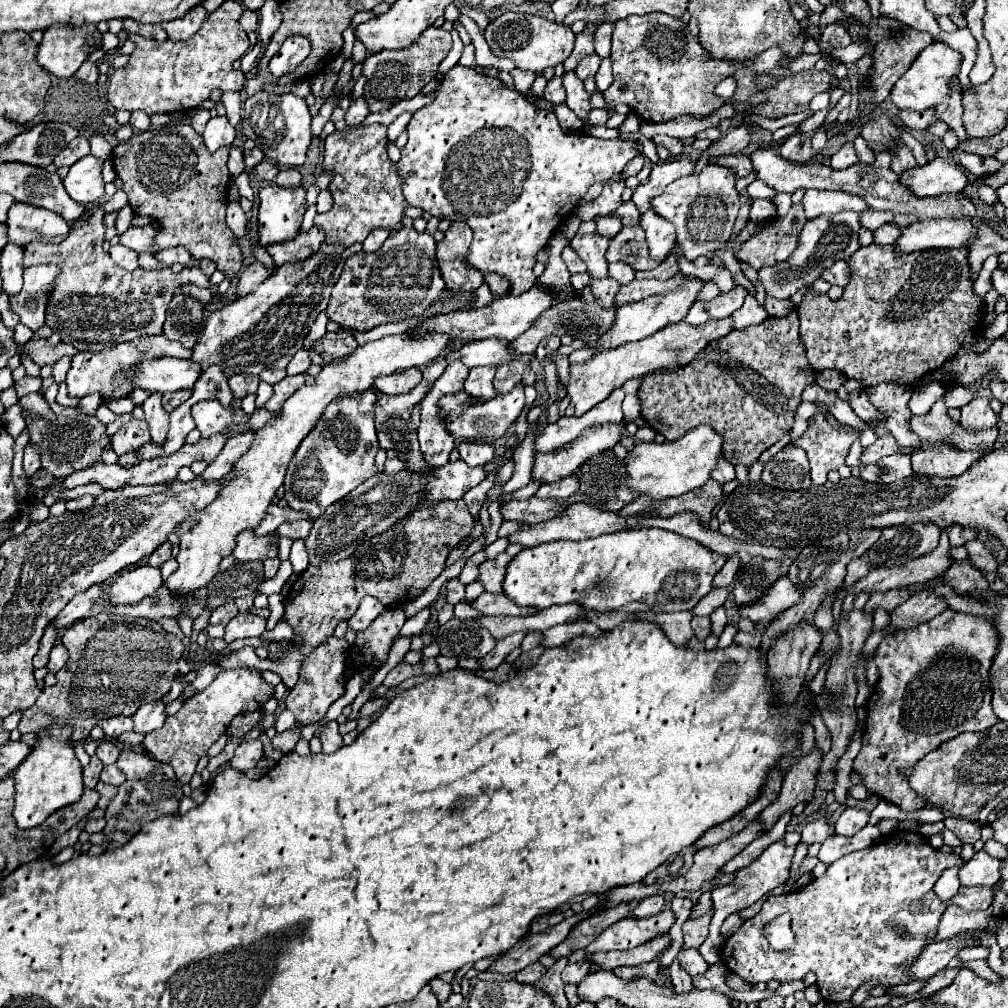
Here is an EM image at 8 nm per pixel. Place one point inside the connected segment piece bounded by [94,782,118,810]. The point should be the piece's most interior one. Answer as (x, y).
(107, 792)

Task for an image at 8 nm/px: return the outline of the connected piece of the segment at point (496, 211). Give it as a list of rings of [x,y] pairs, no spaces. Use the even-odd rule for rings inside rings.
[[[456,64],[438,84],[436,98],[412,116],[408,124],[408,144],[396,168],[398,176],[402,176],[406,202],[436,218],[466,222],[474,232],[466,262],[482,274],[494,272],[506,278],[510,282],[510,294],[520,296],[536,284],[532,272],[536,252],[548,244],[556,228],[566,220],[588,188],[618,176],[638,152],[640,146],[632,140],[600,140],[584,132],[564,132],[554,112],[536,108],[516,90],[506,88],[500,78],[484,76]],[[486,128],[508,128],[512,132],[480,132]],[[496,178],[502,178],[502,182],[494,184]]]

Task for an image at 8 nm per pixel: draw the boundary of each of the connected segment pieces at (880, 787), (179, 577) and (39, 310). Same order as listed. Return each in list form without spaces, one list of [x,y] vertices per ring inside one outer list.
[[[946,610],[916,628],[888,634],[881,641],[874,657],[879,680],[868,700],[868,720],[862,736],[862,750],[854,760],[854,770],[862,776],[864,786],[872,794],[900,806],[902,810],[920,810],[924,804],[918,800],[918,796],[914,796],[906,772],[910,772],[918,760],[936,750],[942,742],[952,740],[962,732],[986,730],[998,722],[996,714],[992,712],[992,690],[988,686],[988,672],[996,656],[998,642],[998,630],[990,620],[954,610]]]
[[[404,332],[396,336],[384,336],[374,342],[366,342],[364,346],[358,346],[348,358],[324,364],[322,372],[314,378],[314,384],[306,384],[298,392],[294,392],[294,396],[290,396],[282,404],[280,414],[274,420],[270,420],[270,424],[256,432],[250,450],[244,456],[240,456],[234,468],[224,476],[224,486],[214,498],[214,502],[210,502],[202,510],[190,512],[188,518],[182,524],[178,524],[178,528],[174,530],[180,538],[180,552],[176,556],[178,570],[166,580],[166,586],[172,592],[194,592],[196,588],[206,586],[210,578],[216,576],[220,560],[234,550],[234,538],[240,532],[254,528],[254,524],[258,524],[258,520],[266,516],[266,508],[270,506],[276,490],[282,486],[286,468],[296,448],[316,426],[318,418],[324,414],[326,406],[332,400],[370,390],[378,376],[386,376],[406,368],[424,370],[448,348],[448,344],[450,344],[448,334]]]
[[[40,264],[24,270],[24,288],[10,298],[10,308],[20,316],[22,324],[38,330],[46,320],[46,304],[58,276],[56,264]]]

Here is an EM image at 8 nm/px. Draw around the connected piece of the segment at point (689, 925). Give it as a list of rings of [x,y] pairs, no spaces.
[[[706,912],[698,918],[688,918],[682,924],[682,932],[684,932],[684,942],[682,948],[698,948],[706,936],[708,936],[708,926],[710,926],[710,918],[714,912]]]

